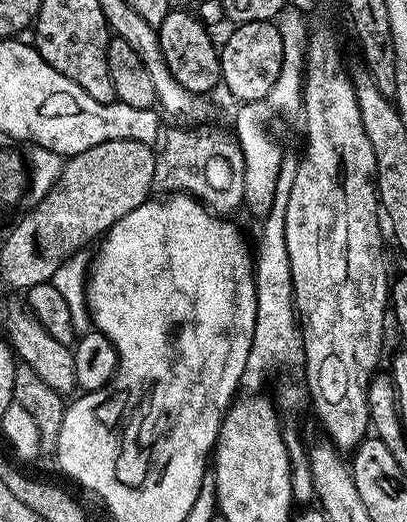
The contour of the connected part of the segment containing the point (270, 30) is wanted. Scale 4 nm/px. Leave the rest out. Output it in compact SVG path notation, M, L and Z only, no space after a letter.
M254 21L244 25L235 25L228 35L227 42L222 42L219 49L219 76L222 88L227 88L239 103L264 101L273 91L273 83L277 83L277 75L281 75L281 31L275 21Z

